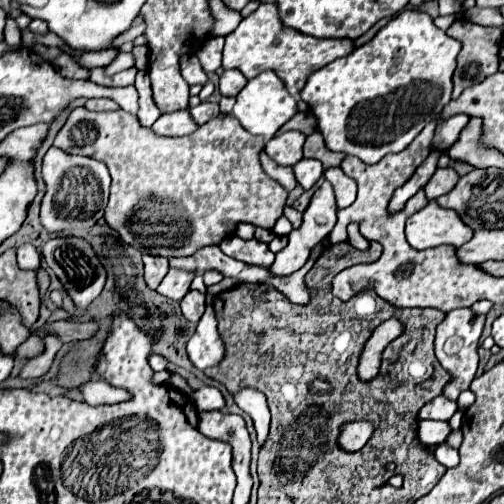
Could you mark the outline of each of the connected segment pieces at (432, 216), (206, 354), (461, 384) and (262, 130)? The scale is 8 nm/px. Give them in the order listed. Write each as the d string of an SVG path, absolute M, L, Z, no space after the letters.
M436 201L406 219L406 239L414 249L430 249L438 245L461 247L473 235L472 229L452 213L452 209L440 207Z
M208 305L206 313L202 315L194 335L188 341L188 357L196 369L208 369L222 361L224 357L224 343L220 341L216 329L214 309Z
M456 309L446 313L446 319L436 327L436 339L434 339L434 353L440 365L452 373L452 381L444 387L444 395L452 401L458 399L458 395L470 387L476 369L478 369L478 339L484 329L486 315L474 313L472 309Z
M264 71L258 77L250 79L248 85L238 93L232 115L248 133L270 139L288 119L296 115L296 99L288 91L284 91L284 83L276 77L276 73Z

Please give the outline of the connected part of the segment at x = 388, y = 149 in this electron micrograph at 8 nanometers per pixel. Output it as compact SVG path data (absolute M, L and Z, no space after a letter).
M406 9L384 25L372 41L312 73L300 91L300 99L308 103L312 115L316 117L316 129L322 133L330 151L354 155L364 163L374 165L388 153L404 151L424 125L434 121L448 105L452 93L452 73L456 69L456 55L460 53L460 47L460 41L450 39L442 29L438 29L430 15Z

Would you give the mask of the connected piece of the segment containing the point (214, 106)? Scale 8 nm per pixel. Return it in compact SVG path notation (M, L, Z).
M202 101L200 105L190 107L188 111L190 111L190 115L192 115L192 119L194 119L196 125L204 125L212 117L218 117L218 113L220 113L218 111L218 103L210 103L210 101Z

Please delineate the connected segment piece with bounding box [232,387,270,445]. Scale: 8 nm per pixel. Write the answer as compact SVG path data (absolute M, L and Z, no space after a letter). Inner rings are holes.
M242 387L238 393L232 393L232 399L244 413L252 417L258 433L258 443L264 445L270 429L270 411L268 411L264 393L254 387Z

